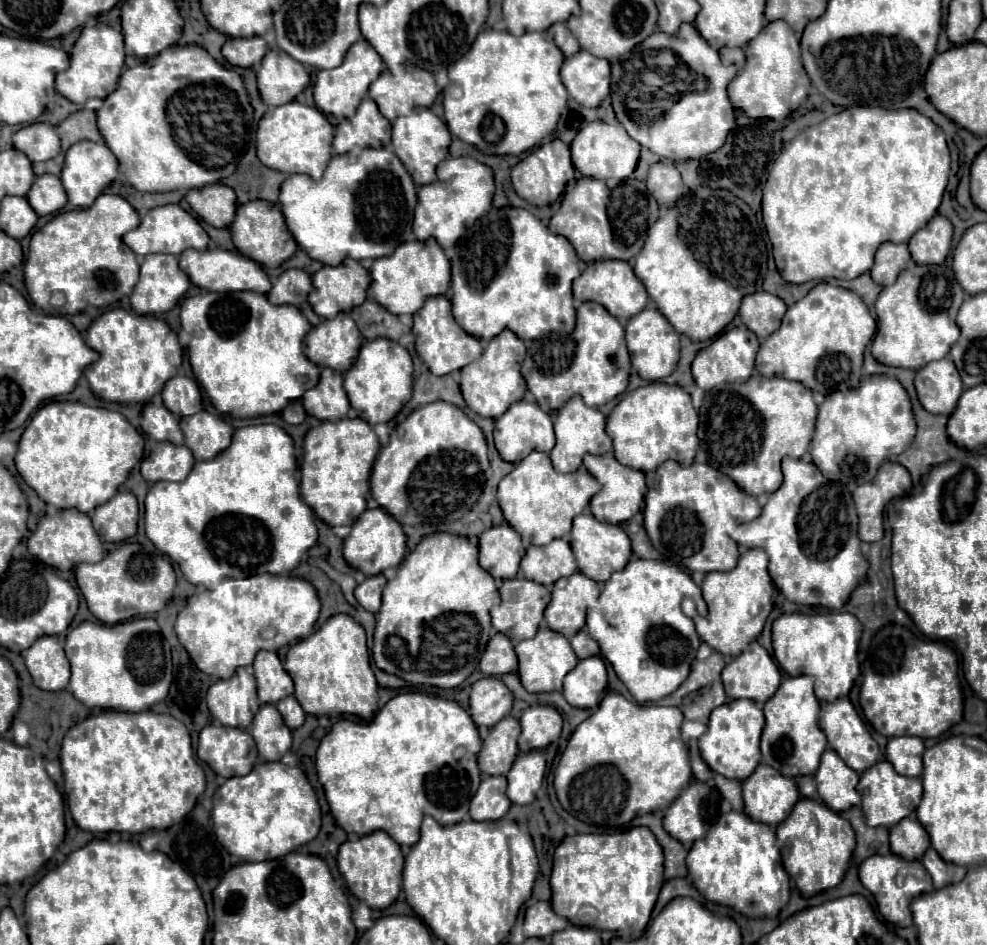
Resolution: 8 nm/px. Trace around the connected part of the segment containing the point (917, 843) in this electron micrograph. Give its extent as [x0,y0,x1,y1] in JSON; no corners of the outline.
[890,817,930,859]

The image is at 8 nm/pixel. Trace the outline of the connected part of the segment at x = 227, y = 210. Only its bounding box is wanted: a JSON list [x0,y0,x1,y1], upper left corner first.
[186,183,236,227]

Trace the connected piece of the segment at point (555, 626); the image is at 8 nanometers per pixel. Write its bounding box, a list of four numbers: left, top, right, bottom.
[544,573,600,639]

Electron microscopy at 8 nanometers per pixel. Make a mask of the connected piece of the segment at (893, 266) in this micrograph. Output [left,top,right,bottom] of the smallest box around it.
[872,243,910,285]

